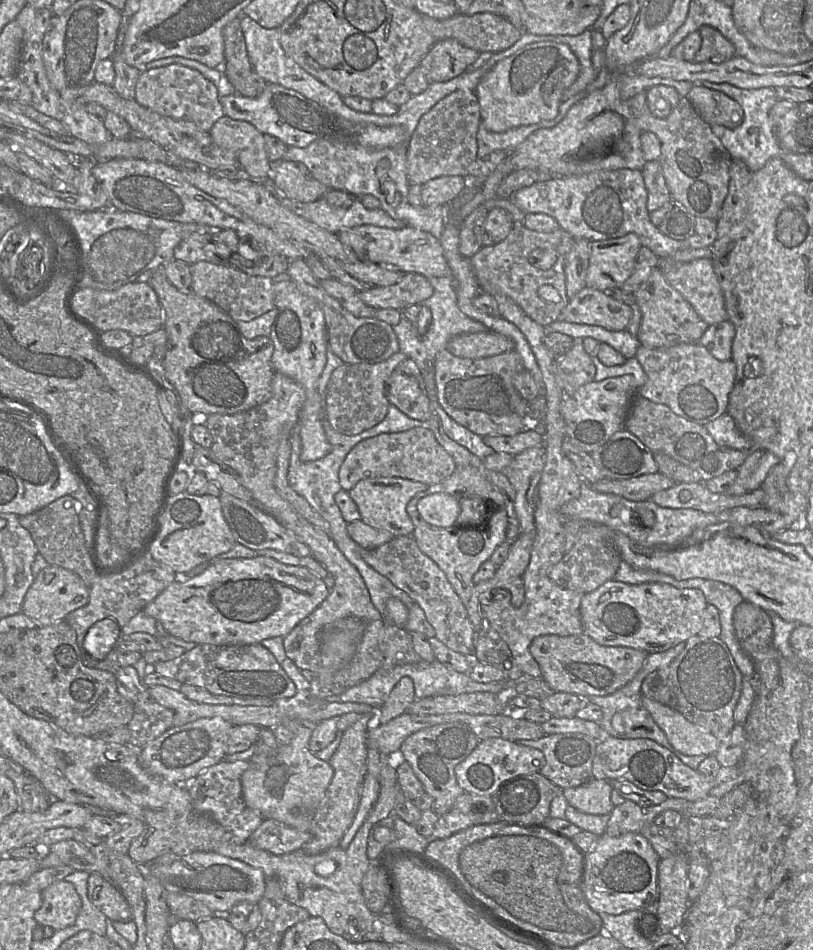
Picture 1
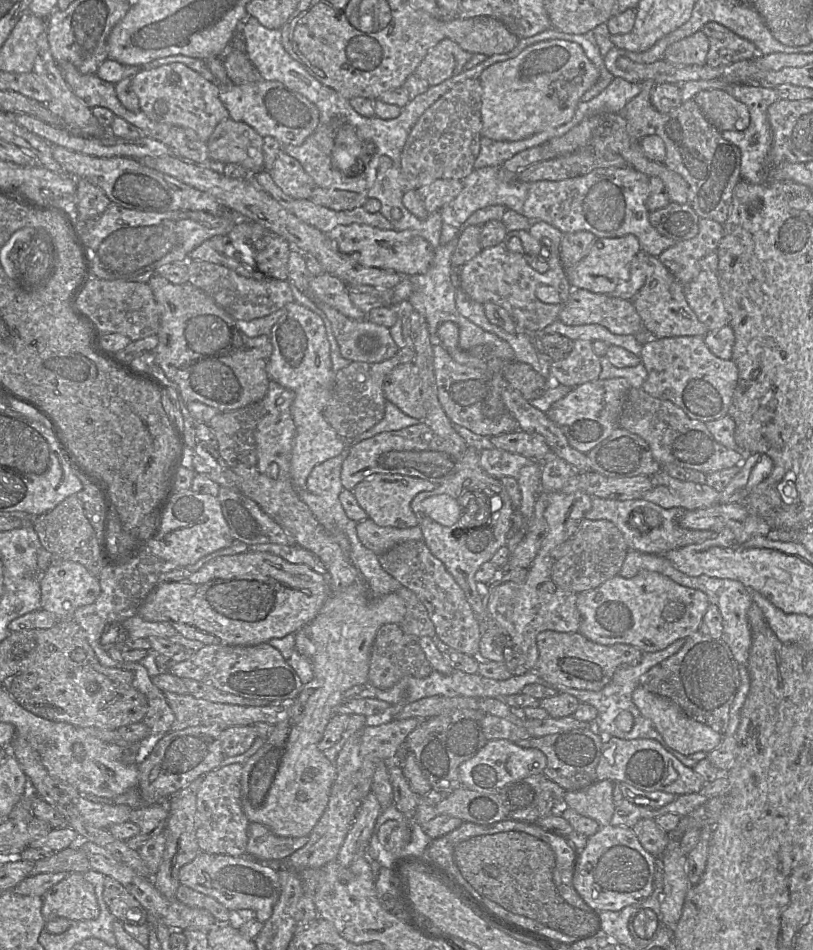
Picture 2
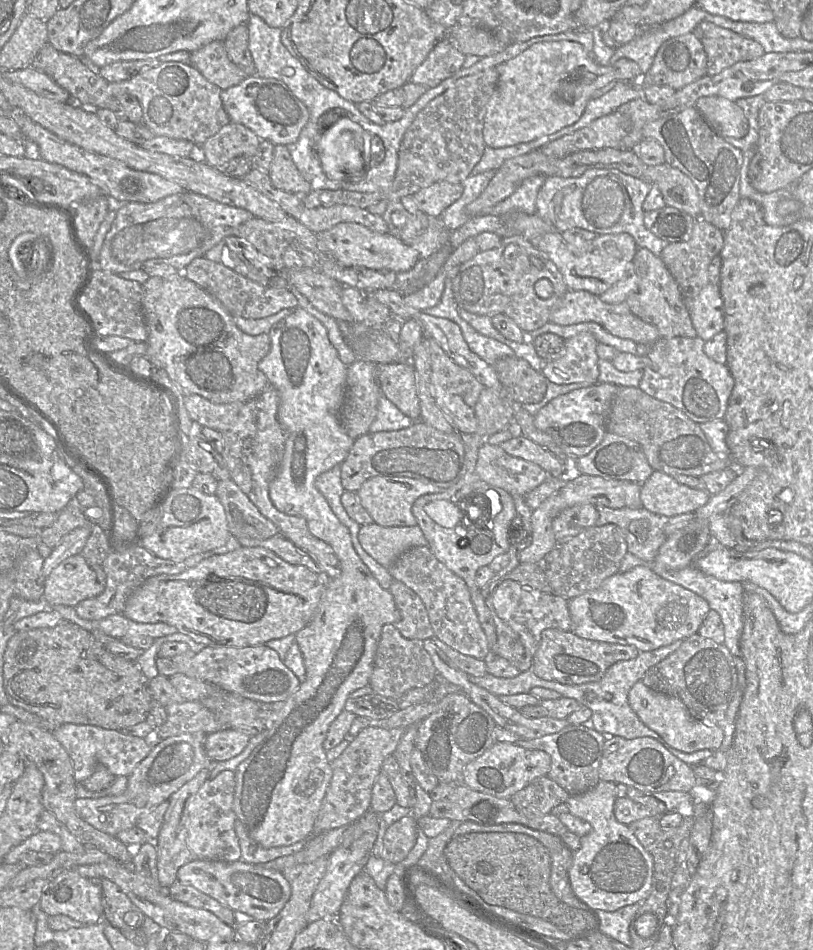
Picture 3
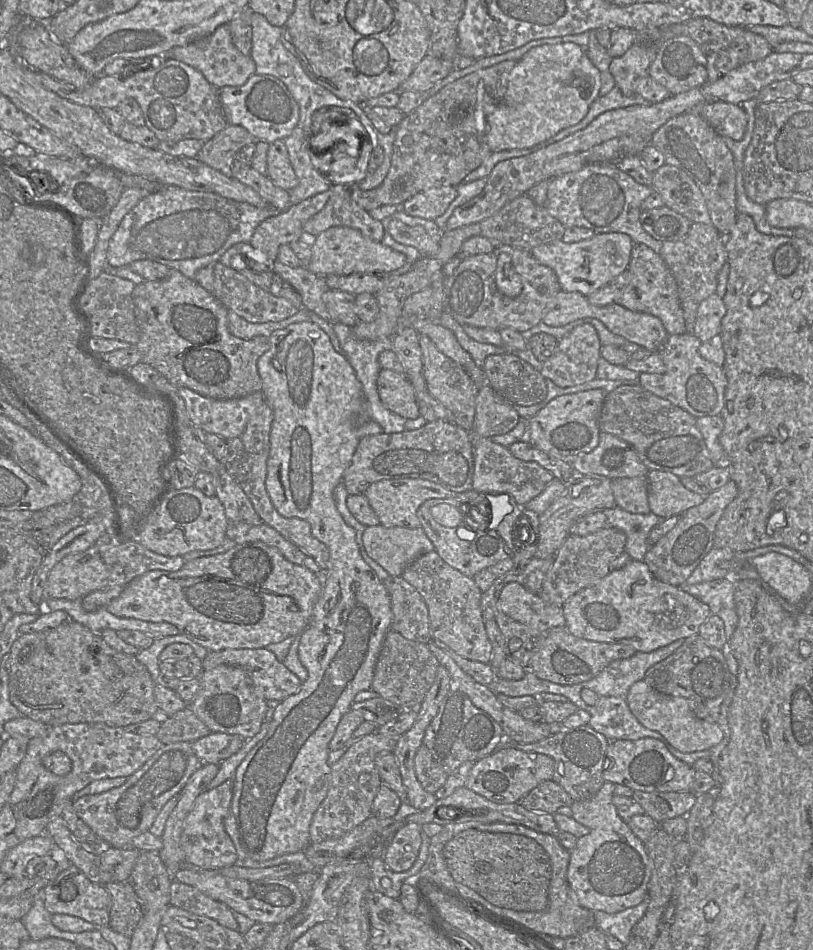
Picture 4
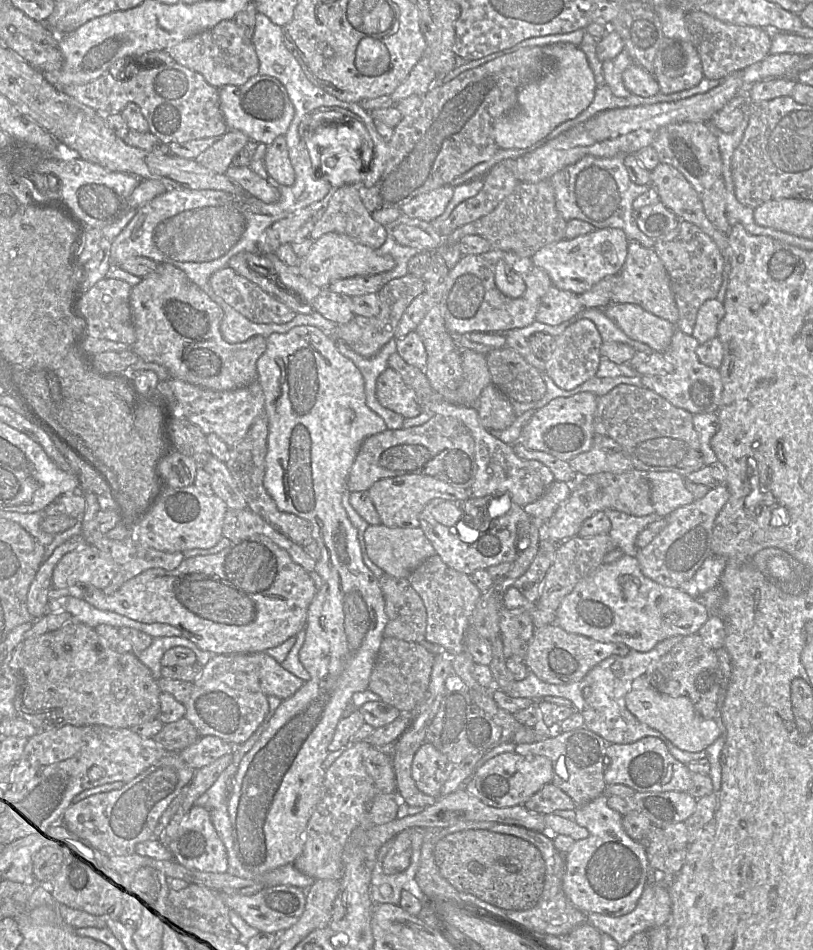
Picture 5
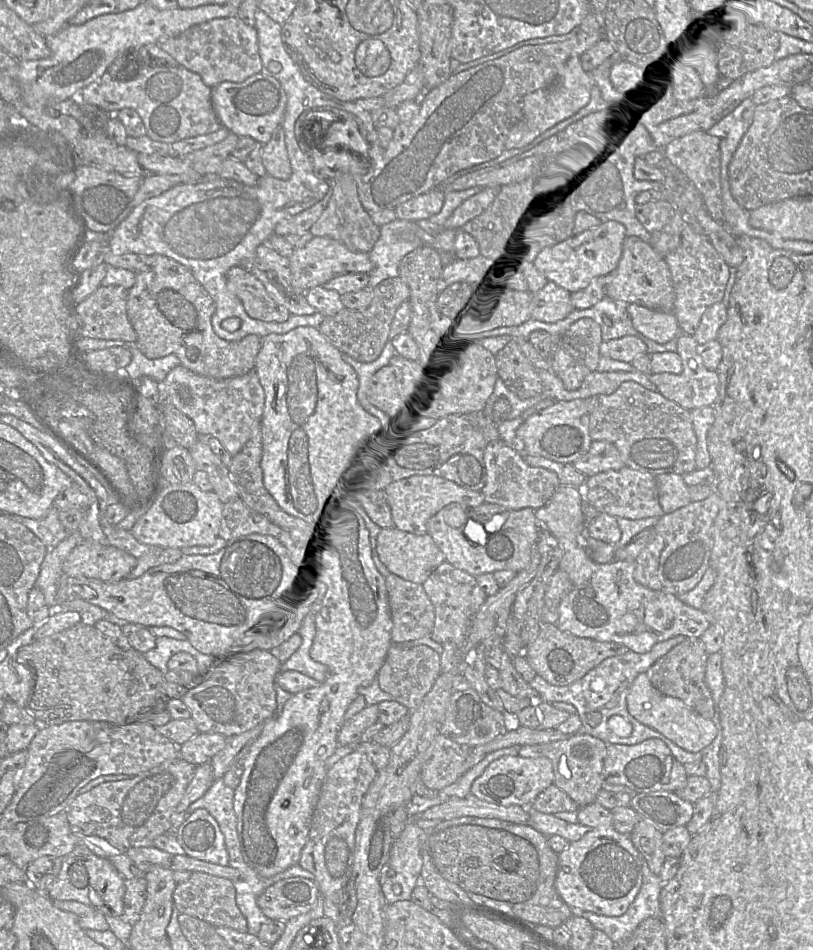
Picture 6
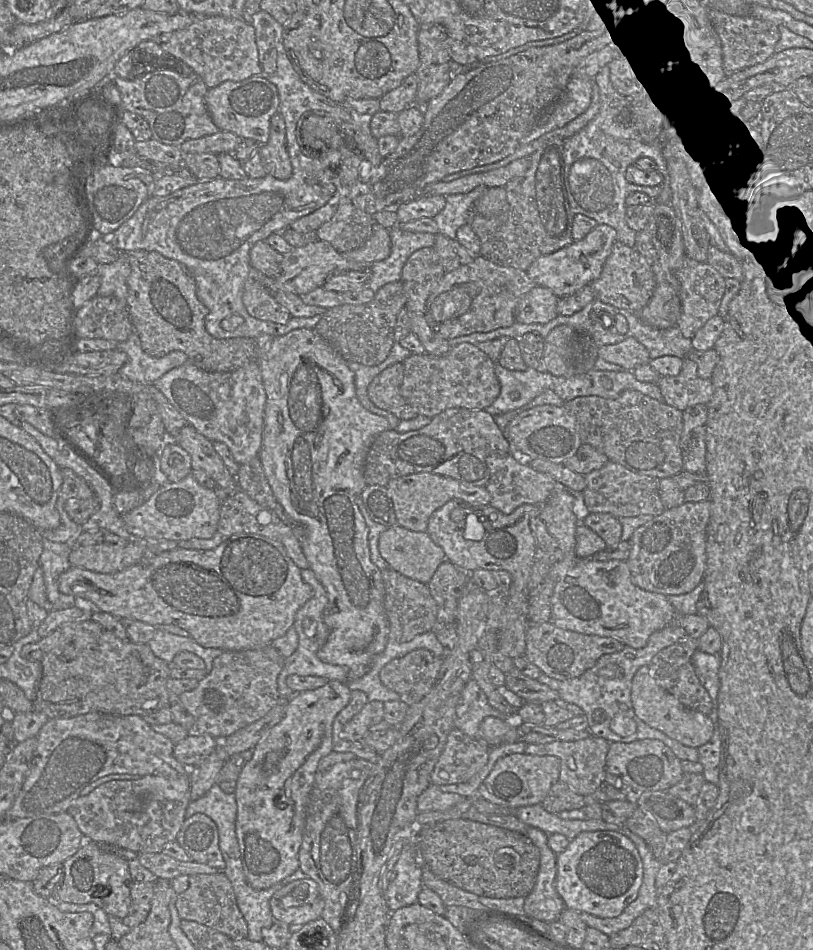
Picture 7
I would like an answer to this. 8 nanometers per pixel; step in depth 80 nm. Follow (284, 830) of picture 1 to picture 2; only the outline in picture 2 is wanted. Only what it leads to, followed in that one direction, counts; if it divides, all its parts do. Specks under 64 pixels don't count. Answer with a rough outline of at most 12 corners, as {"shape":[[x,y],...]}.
{"shape":[[250,822],[246,856],[282,863],[309,839]]}

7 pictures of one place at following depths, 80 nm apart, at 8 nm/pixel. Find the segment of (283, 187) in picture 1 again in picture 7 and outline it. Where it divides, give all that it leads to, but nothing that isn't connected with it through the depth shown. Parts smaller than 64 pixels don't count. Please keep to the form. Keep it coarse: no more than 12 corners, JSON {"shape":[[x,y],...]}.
{"shape":[[278,111],[268,141],[259,145],[267,174],[287,180],[292,165],[286,126]]}

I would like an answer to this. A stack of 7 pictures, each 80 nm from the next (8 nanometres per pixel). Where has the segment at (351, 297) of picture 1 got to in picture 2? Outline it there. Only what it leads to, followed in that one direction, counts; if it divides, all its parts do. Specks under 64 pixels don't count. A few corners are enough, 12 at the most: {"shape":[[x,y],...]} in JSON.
{"shape":[[322,273],[310,280],[310,294],[348,318],[367,314],[350,300],[349,286]]}

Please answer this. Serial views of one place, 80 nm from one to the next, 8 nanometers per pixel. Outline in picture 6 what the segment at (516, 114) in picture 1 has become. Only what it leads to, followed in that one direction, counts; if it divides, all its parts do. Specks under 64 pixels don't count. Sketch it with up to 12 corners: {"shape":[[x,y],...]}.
{"shape":[[581,57],[554,86],[525,96],[505,148],[526,146],[590,102]]}

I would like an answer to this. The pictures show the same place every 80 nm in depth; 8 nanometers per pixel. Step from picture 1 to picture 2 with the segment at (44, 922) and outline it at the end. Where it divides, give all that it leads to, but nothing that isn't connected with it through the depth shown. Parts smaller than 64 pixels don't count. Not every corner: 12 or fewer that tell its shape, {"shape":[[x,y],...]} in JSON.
{"shape":[[67,874],[42,897],[46,922],[93,920],[94,886]]}

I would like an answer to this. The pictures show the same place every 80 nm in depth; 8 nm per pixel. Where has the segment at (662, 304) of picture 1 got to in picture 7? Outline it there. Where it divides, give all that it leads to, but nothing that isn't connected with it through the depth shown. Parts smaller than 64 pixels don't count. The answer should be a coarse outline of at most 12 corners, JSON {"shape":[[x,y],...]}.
{"shape":[[617,240],[595,298],[639,313],[652,297],[655,276],[637,246]]}

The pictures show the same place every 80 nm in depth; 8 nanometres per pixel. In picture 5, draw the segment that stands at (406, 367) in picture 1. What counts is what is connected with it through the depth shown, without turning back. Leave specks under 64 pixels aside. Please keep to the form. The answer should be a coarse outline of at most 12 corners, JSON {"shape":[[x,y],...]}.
{"shape":[[392,368],[377,378],[383,407],[405,419],[422,412],[413,390]]}

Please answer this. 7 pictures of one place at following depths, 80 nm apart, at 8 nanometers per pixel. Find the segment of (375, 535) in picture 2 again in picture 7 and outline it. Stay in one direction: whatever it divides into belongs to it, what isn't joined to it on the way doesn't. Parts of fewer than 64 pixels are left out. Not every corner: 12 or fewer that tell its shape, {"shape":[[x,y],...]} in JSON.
{"shape":[[426,531],[380,534],[389,567],[428,584],[446,560]]}

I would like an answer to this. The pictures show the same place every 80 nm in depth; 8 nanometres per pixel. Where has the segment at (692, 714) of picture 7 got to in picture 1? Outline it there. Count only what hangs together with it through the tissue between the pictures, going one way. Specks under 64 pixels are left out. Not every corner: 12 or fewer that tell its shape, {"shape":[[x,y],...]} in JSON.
{"shape":[[641,695],[671,745],[714,755],[720,741],[676,709]]}

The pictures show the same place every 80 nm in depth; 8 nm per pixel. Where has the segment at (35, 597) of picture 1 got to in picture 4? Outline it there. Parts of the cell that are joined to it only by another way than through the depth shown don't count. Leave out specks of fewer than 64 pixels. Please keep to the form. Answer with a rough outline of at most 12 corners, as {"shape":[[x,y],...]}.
{"shape":[[93,547],[63,557],[45,598],[81,600],[109,571]]}

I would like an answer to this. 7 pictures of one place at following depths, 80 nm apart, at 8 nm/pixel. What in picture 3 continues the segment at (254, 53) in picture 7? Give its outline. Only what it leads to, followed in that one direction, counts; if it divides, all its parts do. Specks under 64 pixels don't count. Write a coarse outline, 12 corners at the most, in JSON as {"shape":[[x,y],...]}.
{"shape":[[224,40],[191,52],[190,64],[222,90],[247,77]]}

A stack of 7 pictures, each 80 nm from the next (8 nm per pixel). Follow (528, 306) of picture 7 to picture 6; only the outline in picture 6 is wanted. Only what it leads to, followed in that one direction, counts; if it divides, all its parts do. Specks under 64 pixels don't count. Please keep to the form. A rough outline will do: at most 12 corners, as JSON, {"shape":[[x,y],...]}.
{"shape":[[547,282],[530,299],[533,320],[555,323],[574,307],[571,293]]}

